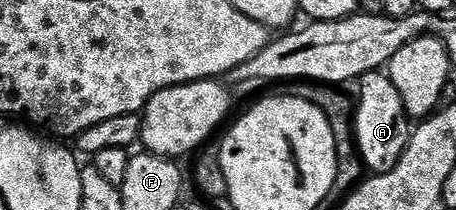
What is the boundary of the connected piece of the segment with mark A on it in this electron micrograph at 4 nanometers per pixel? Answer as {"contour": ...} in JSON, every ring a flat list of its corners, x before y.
{"contour":[[388,72,369,73,360,78,360,85,361,94,355,97,355,149,360,153,364,168,370,174,386,173,391,171,391,167,395,167,395,163,399,163,407,147,411,121]]}

